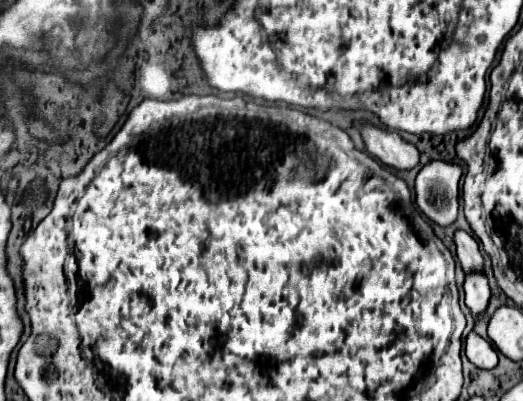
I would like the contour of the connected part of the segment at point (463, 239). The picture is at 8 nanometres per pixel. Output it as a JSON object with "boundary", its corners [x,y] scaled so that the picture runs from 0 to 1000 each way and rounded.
{"boundary":[[[876,574],[868,584],[868,603],[872,603],[872,633],[876,633],[876,648],[883,658],[883,673],[891,683],[906,678],[906,673],[925,683],[925,643],[922,643],[918,608],[887,574]]]}

